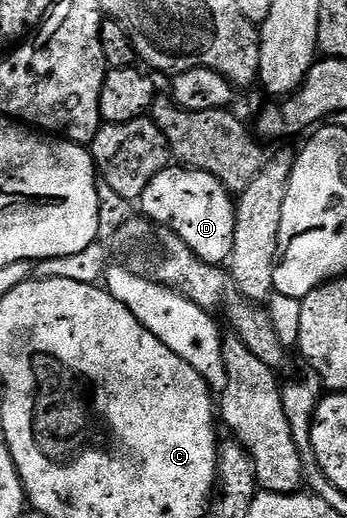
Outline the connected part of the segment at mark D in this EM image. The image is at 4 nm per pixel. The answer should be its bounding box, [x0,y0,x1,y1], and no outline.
[137,166,236,266]

